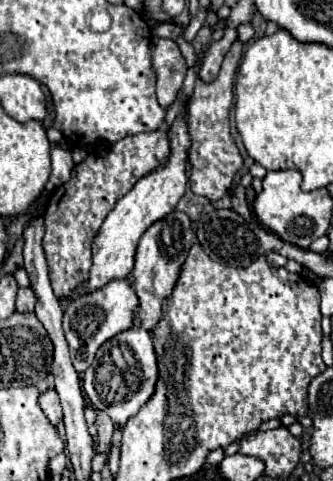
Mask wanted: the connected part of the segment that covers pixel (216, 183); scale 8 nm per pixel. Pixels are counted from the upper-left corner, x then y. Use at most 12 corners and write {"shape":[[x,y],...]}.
{"shape":[[242,42],[188,104],[190,188],[220,200],[242,156],[230,136]]}

